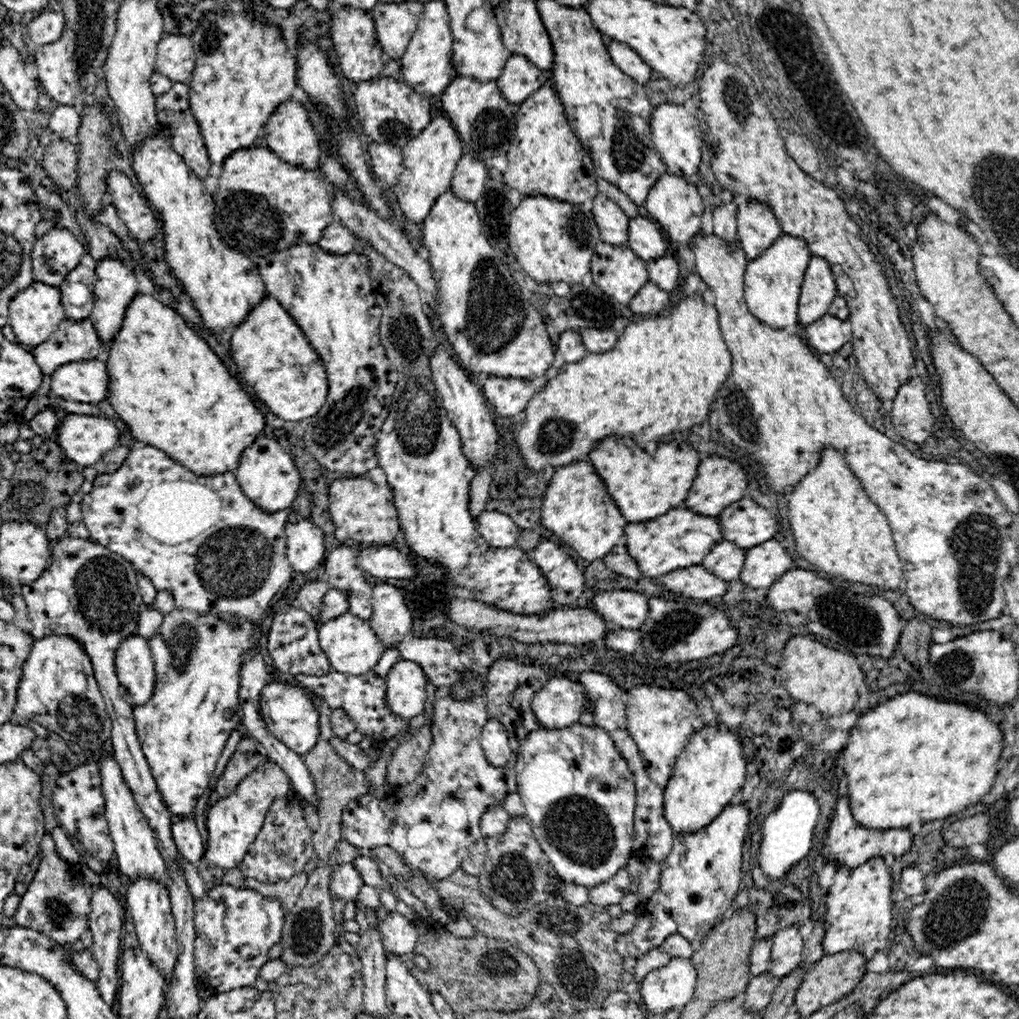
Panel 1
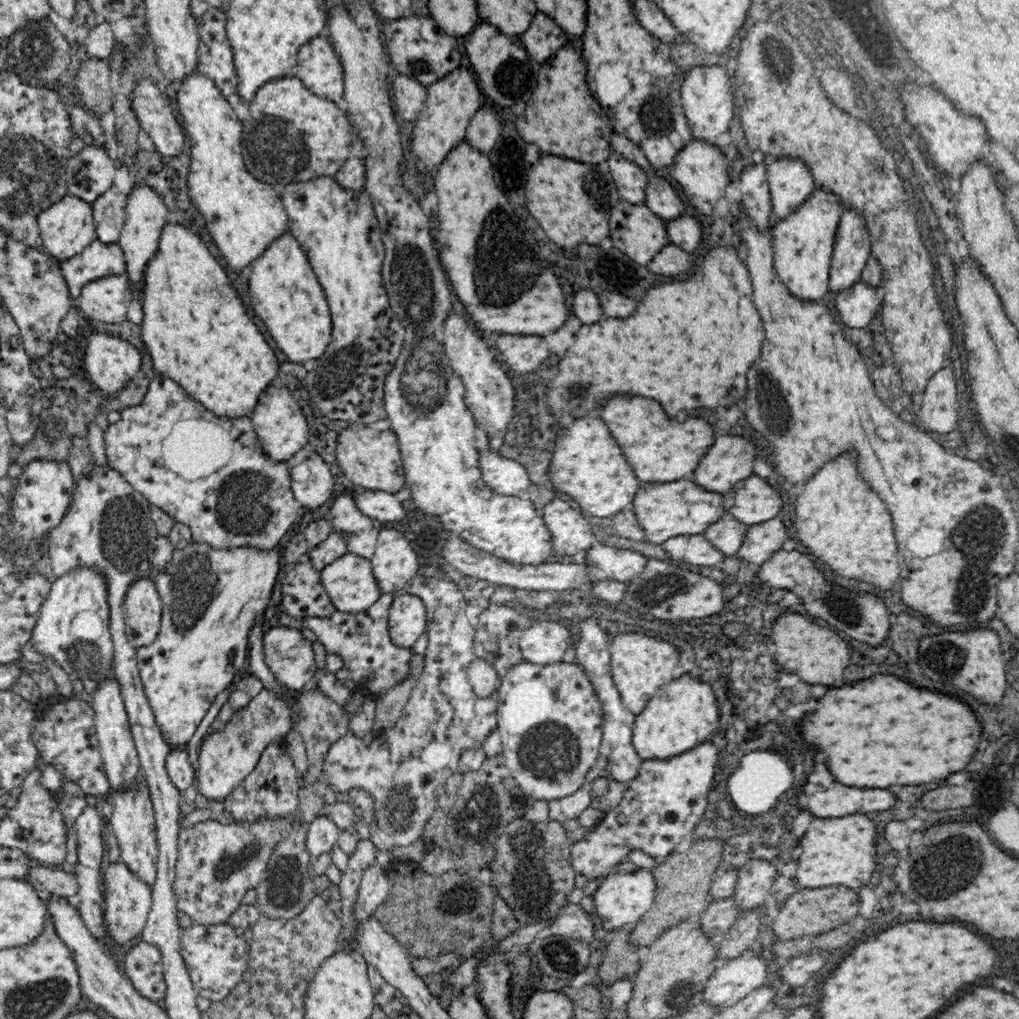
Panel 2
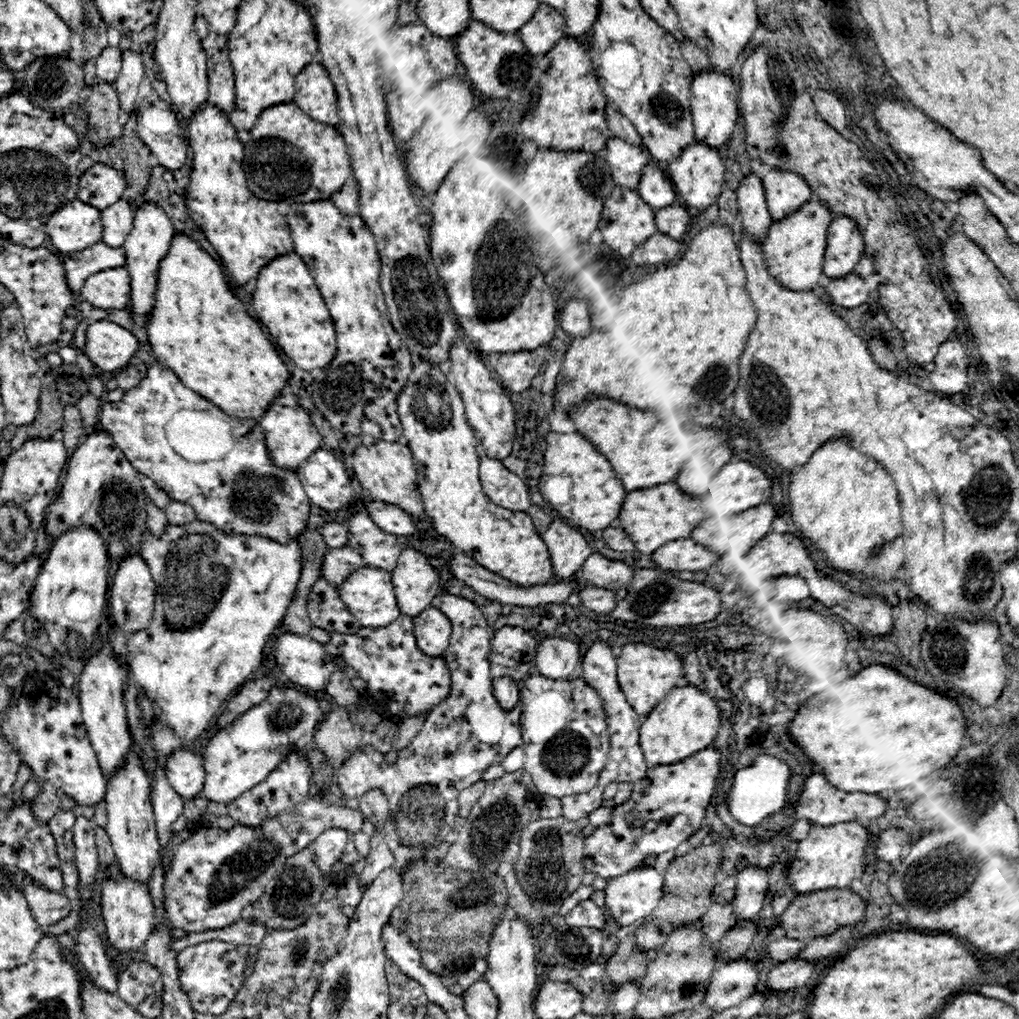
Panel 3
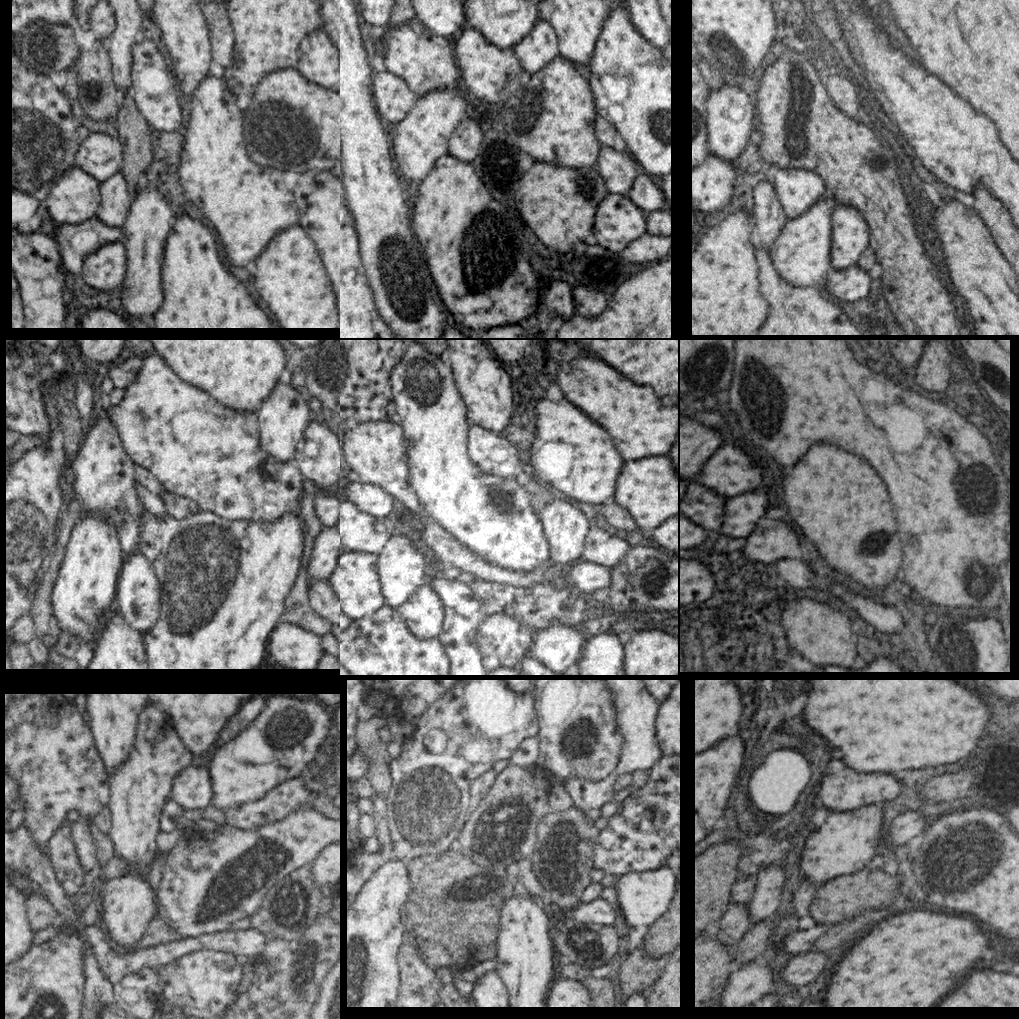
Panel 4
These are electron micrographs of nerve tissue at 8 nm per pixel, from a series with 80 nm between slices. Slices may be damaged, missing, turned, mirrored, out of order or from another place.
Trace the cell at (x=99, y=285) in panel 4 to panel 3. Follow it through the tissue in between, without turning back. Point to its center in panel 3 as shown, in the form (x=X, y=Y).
(x=108, y=289)

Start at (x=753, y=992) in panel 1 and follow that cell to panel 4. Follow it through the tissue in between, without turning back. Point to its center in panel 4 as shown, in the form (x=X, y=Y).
(x=735, y=922)

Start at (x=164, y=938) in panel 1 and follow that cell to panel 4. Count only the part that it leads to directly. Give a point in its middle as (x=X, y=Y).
(x=139, y=790)

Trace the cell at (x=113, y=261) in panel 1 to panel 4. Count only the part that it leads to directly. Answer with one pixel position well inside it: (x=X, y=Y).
(x=151, y=219)

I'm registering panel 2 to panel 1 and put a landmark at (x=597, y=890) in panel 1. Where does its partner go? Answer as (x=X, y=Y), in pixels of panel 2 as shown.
(x=560, y=807)

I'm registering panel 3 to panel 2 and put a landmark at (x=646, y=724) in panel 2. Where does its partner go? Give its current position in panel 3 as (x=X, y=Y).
(x=655, y=727)

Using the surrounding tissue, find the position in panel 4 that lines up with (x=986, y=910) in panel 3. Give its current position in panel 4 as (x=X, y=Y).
(x=1008, y=888)

